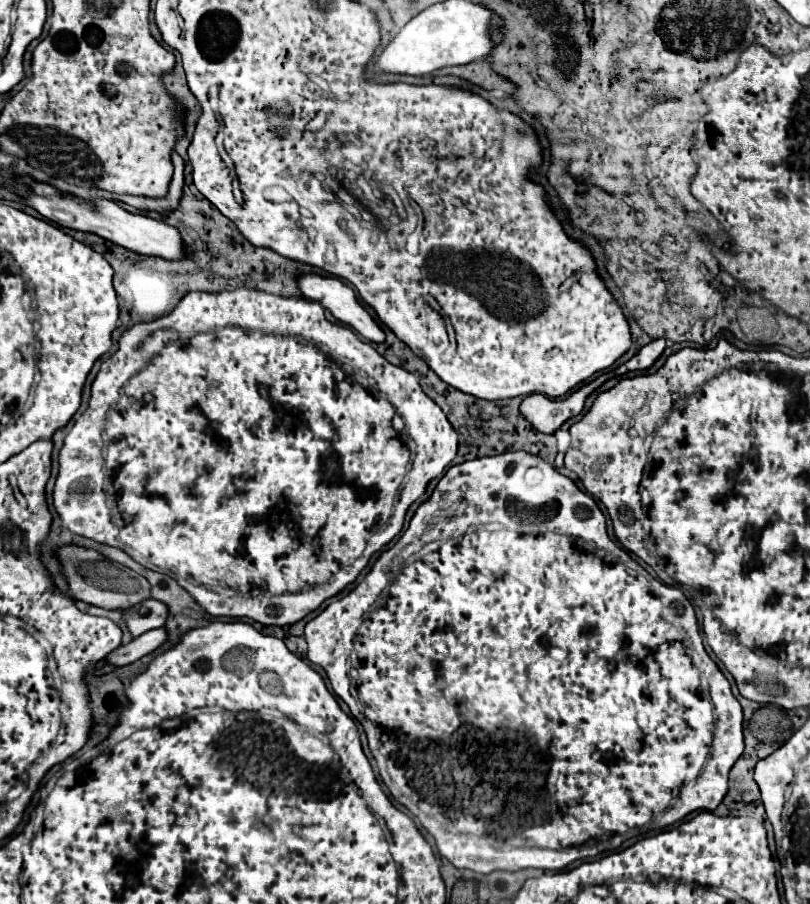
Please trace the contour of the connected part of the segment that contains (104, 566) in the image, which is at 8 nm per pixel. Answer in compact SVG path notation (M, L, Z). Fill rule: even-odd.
M63 546L57 548L55 552L63 564L63 572L69 580L69 592L75 600L83 600L87 604L105 610L129 610L129 606L135 606L151 598L151 584L145 576L139 576L131 568L107 560L103 554L95 550L87 550L79 546Z

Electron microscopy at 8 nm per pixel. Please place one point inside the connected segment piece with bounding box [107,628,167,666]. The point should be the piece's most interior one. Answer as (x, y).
(145, 644)

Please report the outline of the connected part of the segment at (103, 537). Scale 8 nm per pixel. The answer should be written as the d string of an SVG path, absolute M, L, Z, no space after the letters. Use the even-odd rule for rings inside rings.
M245 288L225 290L219 294L189 292L171 314L125 330L119 338L119 350L101 364L91 386L89 408L81 418L77 418L59 452L61 470L55 482L53 504L71 532L121 548L145 568L173 576L209 614L251 618L263 626L291 626L351 584L367 566L369 556L399 534L407 508L425 492L429 480L445 472L457 454L457 444L457 432L445 418L443 410L421 390L417 378L411 372L389 364L371 348L371 344L353 334L351 328L329 322L319 302L281 298ZM163 328L177 332L177 340L167 342L155 354L151 352L153 344L147 344L147 338Z

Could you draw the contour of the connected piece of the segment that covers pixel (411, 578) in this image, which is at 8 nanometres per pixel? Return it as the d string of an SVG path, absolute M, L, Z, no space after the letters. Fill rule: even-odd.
M523 450L451 466L435 486L431 498L415 510L409 528L397 544L377 558L369 574L351 592L339 602L329 604L319 616L305 624L305 640L309 646L307 658L327 672L335 694L345 700L351 714L363 724L385 786L397 802L419 818L423 828L435 838L439 854L455 868L467 868L481 874L493 870L513 872L521 868L563 870L575 860L619 848L627 836L639 834L643 828L657 828L655 820L659 820L659 816L659 826L665 828L693 810L713 812L725 798L729 770L743 752L741 704L731 694L729 680L703 646L691 602L681 590L655 580L623 548L609 540L605 516L591 496L581 492L571 478L559 474L543 458ZM507 496L539 496L541 500L539 504L525 504L525 510L523 506L521 510L511 510ZM419 550L415 560L409 560L409 556ZM399 702L403 702L403 710L399 710ZM711 744L713 758L709 754Z

